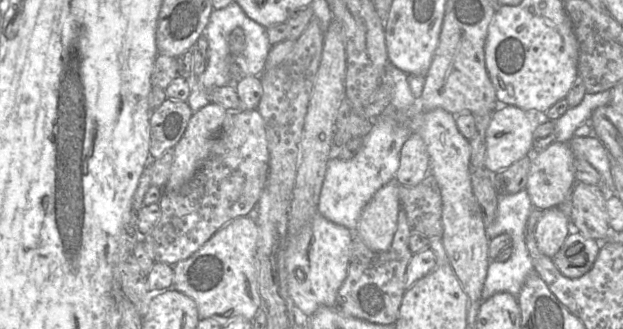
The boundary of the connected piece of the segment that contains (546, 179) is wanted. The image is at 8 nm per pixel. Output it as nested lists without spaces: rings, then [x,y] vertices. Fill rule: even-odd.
[[[558,141],[532,157],[526,190],[534,208],[558,207],[571,194],[576,183],[574,158],[570,144]]]

